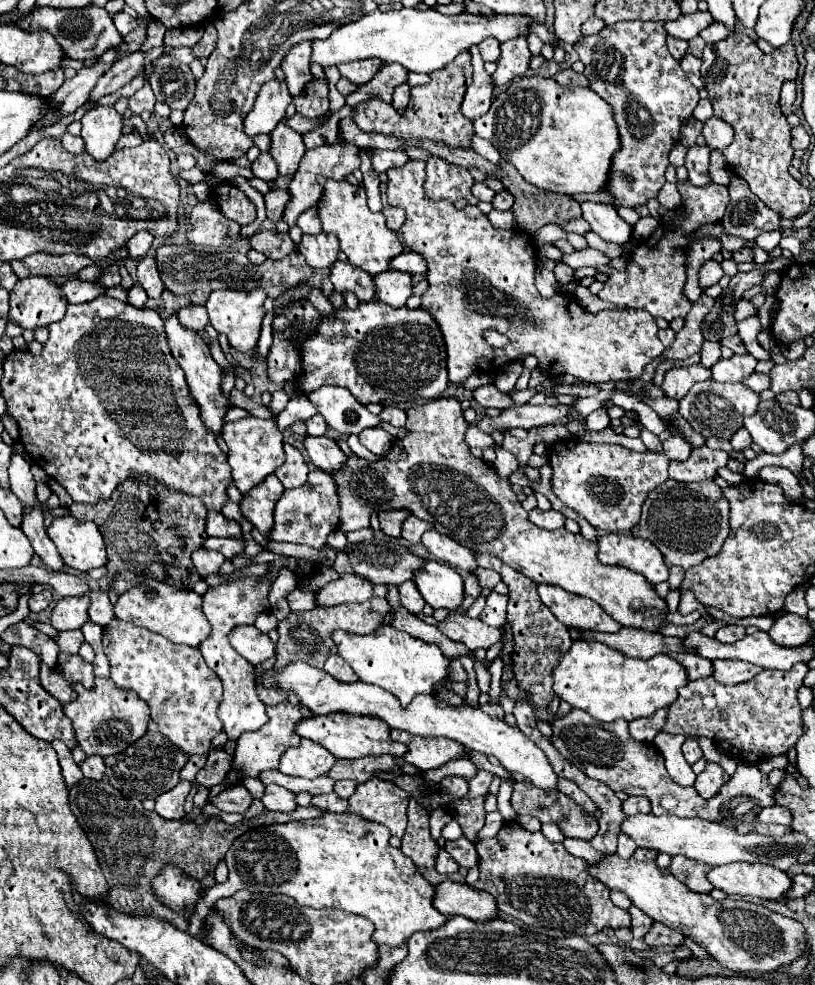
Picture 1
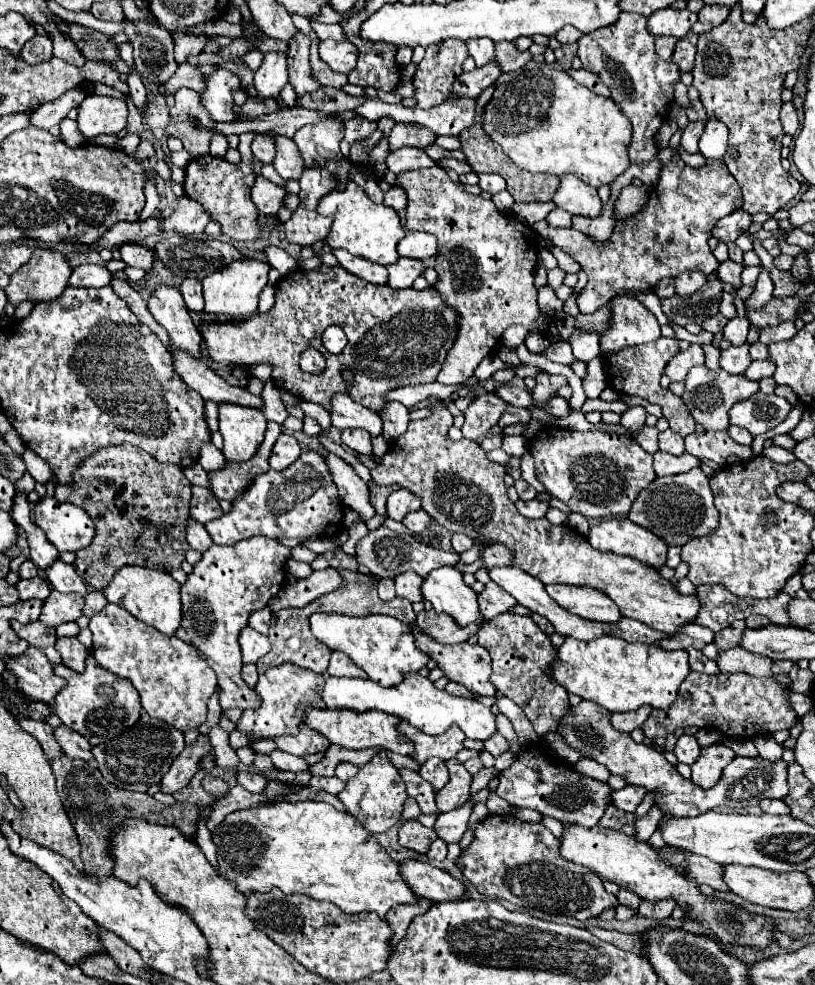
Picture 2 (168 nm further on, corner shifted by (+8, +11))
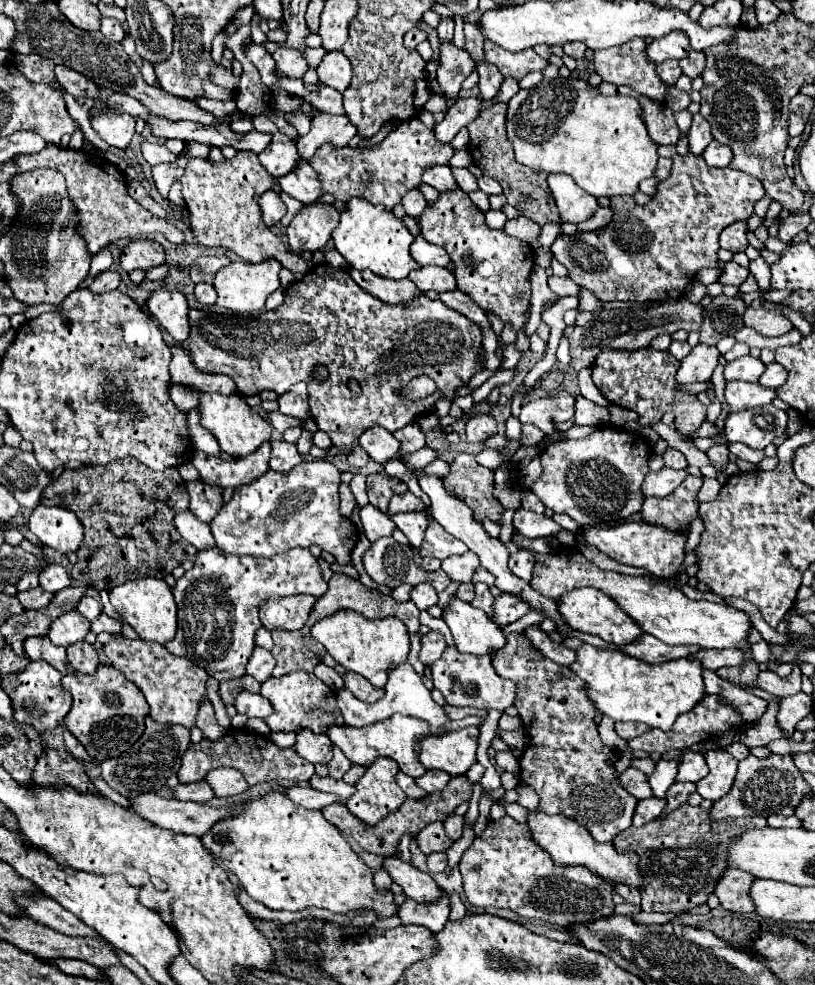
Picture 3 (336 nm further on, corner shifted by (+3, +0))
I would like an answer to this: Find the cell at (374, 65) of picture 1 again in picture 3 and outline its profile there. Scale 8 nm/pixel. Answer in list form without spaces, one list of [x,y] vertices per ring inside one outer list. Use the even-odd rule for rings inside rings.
[[[326,52],[316,72],[320,82],[328,84],[338,92],[344,92],[352,80],[352,64],[346,60],[342,52]]]

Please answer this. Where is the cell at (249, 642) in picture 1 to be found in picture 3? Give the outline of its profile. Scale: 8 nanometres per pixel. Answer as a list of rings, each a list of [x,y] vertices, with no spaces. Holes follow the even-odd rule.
[[[256,646],[254,652],[252,652],[252,656],[250,656],[250,662],[246,666],[246,674],[254,676],[258,682],[264,682],[266,678],[272,676],[274,666],[276,666],[276,662],[274,662],[272,652]]]

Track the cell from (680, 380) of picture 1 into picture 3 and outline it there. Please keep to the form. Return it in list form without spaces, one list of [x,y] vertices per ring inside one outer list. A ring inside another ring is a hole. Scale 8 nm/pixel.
[[[698,344],[680,362],[680,368],[678,368],[678,374],[676,374],[676,382],[678,384],[708,382],[712,378],[714,368],[718,366],[718,356],[720,356],[720,352],[716,350],[716,346]]]

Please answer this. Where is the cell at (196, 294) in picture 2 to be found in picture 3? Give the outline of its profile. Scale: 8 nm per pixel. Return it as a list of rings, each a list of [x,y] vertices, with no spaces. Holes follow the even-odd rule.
[[[204,282],[196,284],[194,296],[196,296],[196,300],[198,300],[200,304],[204,304],[204,306],[210,306],[210,304],[216,302],[216,290],[214,290],[212,284],[204,284]]]

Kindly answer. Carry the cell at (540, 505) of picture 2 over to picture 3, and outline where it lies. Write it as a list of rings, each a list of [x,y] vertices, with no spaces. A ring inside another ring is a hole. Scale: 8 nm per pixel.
[[[524,508],[516,510],[514,528],[524,538],[548,538],[560,530],[560,526],[548,514],[536,514],[536,512],[528,512]]]

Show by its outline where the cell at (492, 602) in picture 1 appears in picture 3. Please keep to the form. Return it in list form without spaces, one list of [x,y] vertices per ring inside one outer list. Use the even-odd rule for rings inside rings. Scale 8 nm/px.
[[[500,594],[496,600],[494,600],[494,616],[492,620],[504,628],[512,622],[516,622],[518,618],[522,618],[526,612],[530,612],[528,604],[522,602],[518,596],[512,596],[512,594]]]

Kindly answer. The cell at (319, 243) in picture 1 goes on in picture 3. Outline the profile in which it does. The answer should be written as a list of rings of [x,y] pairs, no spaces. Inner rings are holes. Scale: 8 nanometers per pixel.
[[[328,204],[304,206],[288,226],[288,244],[296,252],[322,250],[338,226],[340,212]]]

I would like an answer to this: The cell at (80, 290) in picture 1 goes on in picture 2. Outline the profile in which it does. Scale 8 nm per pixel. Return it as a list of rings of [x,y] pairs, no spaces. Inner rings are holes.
[[[79,265],[73,269],[69,285],[71,287],[105,287],[113,275],[105,265]]]

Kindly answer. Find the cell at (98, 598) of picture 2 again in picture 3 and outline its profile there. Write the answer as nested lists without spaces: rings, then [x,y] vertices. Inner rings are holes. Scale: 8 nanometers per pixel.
[[[102,612],[98,618],[94,618],[94,620],[90,622],[90,630],[92,630],[94,634],[100,634],[100,632],[108,632],[108,634],[120,632],[120,622],[114,620],[114,618],[110,618],[110,616],[106,616],[106,614]]]

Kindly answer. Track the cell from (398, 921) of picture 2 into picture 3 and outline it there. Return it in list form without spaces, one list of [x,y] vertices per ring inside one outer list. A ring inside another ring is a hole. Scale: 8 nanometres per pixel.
[[[442,894],[438,902],[430,902],[430,904],[416,904],[414,900],[406,900],[400,904],[398,910],[398,918],[402,924],[418,924],[434,934],[438,934],[444,928],[448,914],[450,914],[448,894]]]

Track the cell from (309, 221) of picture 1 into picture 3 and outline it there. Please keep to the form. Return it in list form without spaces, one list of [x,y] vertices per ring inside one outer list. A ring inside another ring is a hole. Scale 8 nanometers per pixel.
[[[410,118],[398,124],[398,130],[390,132],[382,144],[360,152],[358,148],[332,148],[322,144],[310,160],[310,166],[318,172],[324,194],[332,194],[340,202],[348,202],[352,196],[368,200],[372,204],[382,204],[392,210],[402,196],[416,188],[422,180],[422,172],[434,164],[448,164],[454,150],[450,144],[438,144],[434,132],[426,128],[418,118]]]

